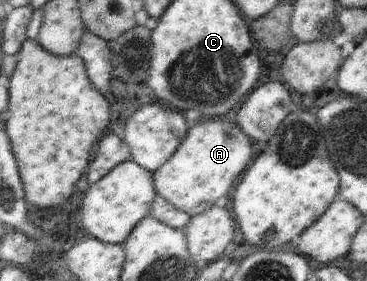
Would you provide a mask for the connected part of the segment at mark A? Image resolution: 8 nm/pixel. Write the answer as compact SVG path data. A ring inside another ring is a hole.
M216 118L206 121L203 119L191 124L189 132L174 155L153 172L153 184L158 195L192 217L210 209L220 197L228 196L228 191L232 189L238 175L243 174L250 165L250 159L252 159L250 137L239 125L226 123L226 119Z

